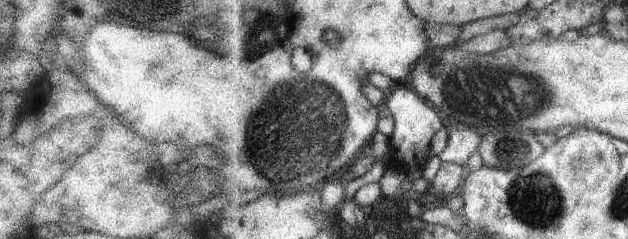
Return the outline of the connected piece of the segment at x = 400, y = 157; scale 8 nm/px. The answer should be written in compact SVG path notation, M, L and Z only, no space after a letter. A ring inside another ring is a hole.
M402 83L389 92L388 100L385 103L390 116L395 120L395 127L392 135L389 136L389 153L391 157L398 163L400 168L408 171L411 168L423 170L425 162L428 161L428 153L432 149L432 143L435 136L446 123L443 123L439 111L433 107L431 101L427 101L417 91L409 89Z

